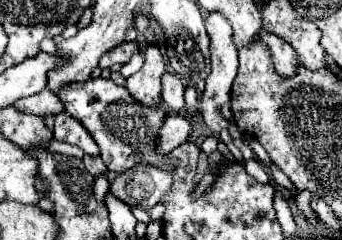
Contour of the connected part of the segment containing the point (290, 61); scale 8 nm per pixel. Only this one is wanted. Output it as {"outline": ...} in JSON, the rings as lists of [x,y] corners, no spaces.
{"outline":[[[264,30],[260,32],[260,40],[268,46],[278,76],[282,76],[282,78],[296,76],[296,72],[300,68],[300,62],[298,62],[298,56],[296,56],[294,48],[286,40],[280,40],[278,36],[268,34]]]}

